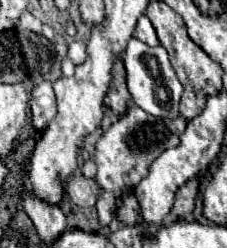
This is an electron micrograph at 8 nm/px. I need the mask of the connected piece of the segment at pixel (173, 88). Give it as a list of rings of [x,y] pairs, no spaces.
[[[132,37],[126,45],[126,55],[124,55],[124,63],[126,63],[126,79],[128,79],[128,89],[132,93],[132,99],[138,107],[142,107],[144,111],[148,111],[150,115],[156,117],[168,117],[168,119],[176,119],[178,113],[178,103],[180,103],[180,95],[182,95],[182,85],[168,61],[168,53],[162,45],[158,47],[150,47],[146,43],[142,43],[140,39]]]

